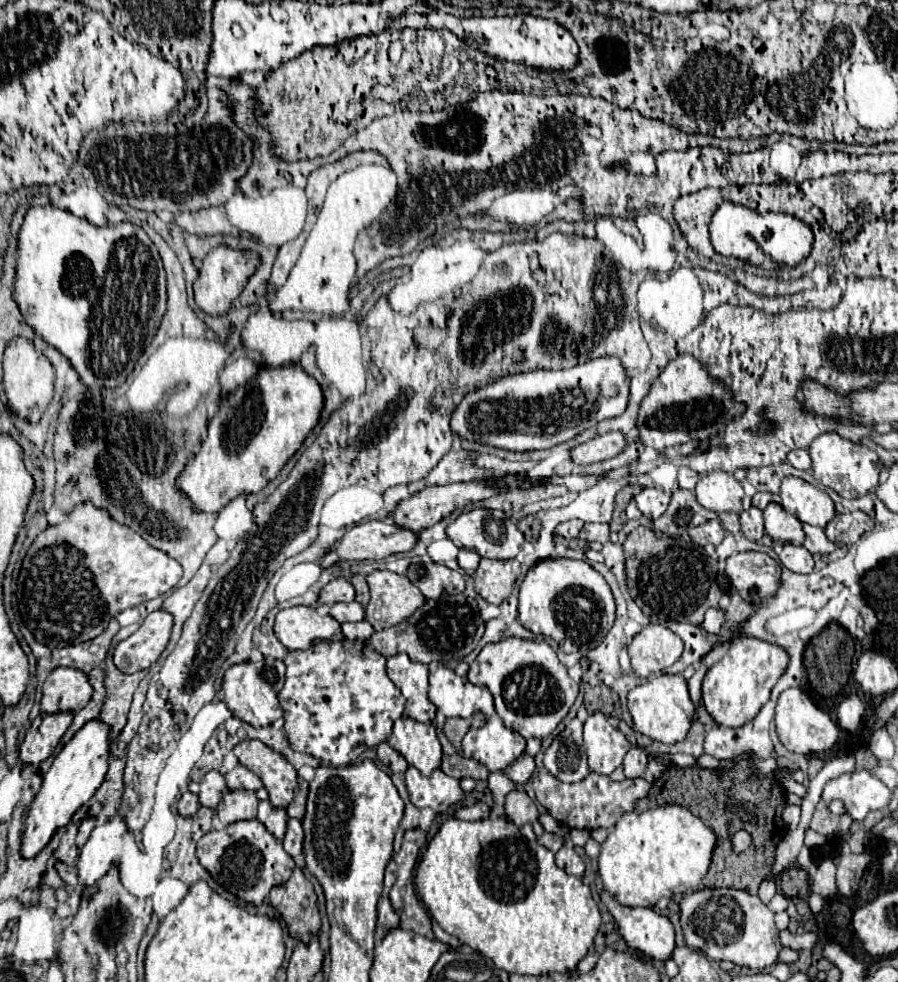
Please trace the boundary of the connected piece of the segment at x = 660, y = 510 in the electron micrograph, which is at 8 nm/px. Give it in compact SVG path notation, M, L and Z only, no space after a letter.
M641 489L641 493L635 495L635 503L643 513L643 517L655 521L665 513L669 505L669 493L661 489Z

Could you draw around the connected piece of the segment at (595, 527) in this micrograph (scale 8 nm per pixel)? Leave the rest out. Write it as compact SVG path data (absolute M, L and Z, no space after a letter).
M585 523L581 533L579 533L579 539L583 541L599 541L599 543L607 543L609 541L609 525L605 523Z

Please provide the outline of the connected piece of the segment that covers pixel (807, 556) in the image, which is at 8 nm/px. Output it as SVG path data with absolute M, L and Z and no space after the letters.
M785 543L779 553L779 561L783 563L783 567L787 567L795 573L811 573L813 571L813 555L803 545Z

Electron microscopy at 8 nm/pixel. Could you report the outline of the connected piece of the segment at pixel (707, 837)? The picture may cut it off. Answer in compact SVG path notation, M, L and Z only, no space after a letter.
M681 805L625 813L601 843L599 877L603 889L625 907L655 907L661 897L681 895L701 885L715 843L715 833Z

